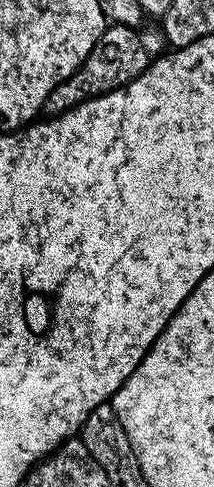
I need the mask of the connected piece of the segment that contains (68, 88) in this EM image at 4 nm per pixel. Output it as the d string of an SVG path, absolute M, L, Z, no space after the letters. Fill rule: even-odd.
M108 24L105 25L102 36L90 48L90 56L80 65L76 73L70 75L50 96L46 96L43 113L48 116L55 116L74 108L85 102L87 98L94 98L97 94L105 94L108 90L116 90L125 86L130 80L134 80L148 67L150 53L144 47L144 42L138 36L135 29L128 26Z

